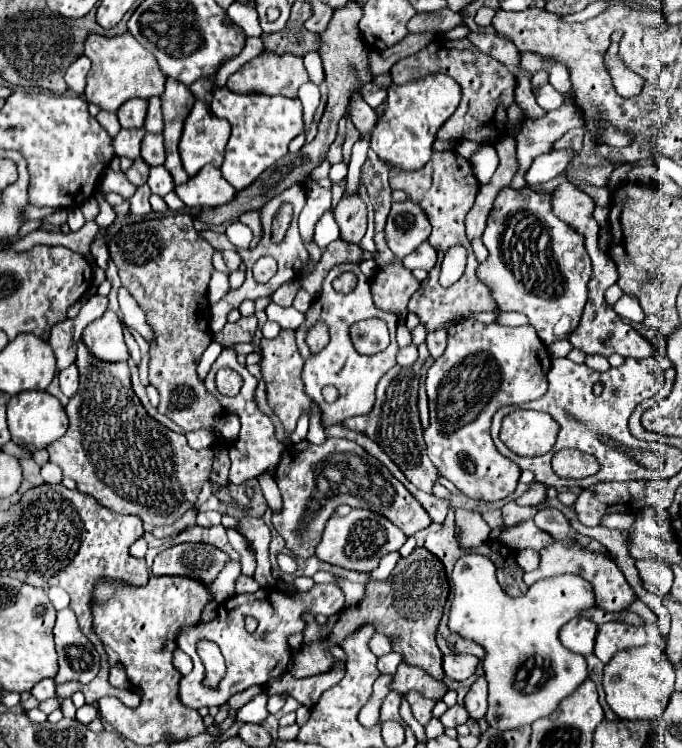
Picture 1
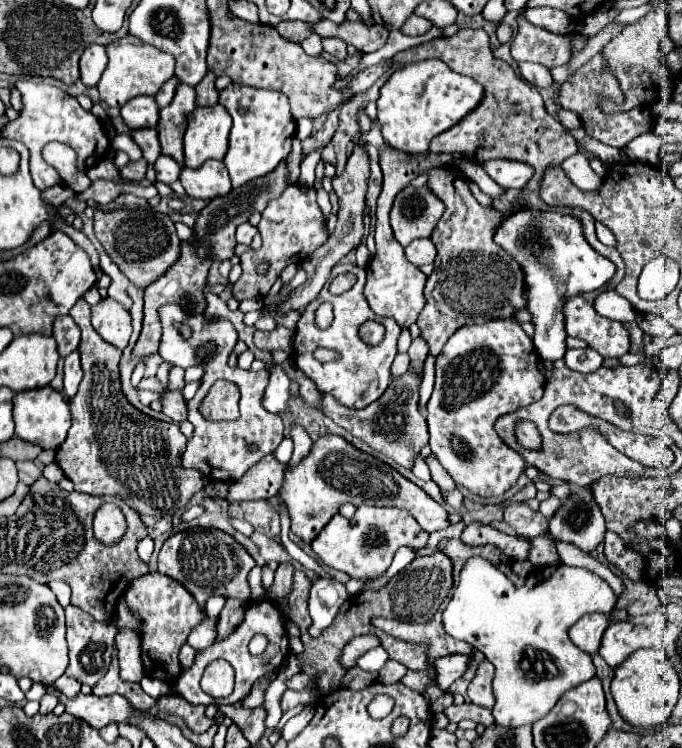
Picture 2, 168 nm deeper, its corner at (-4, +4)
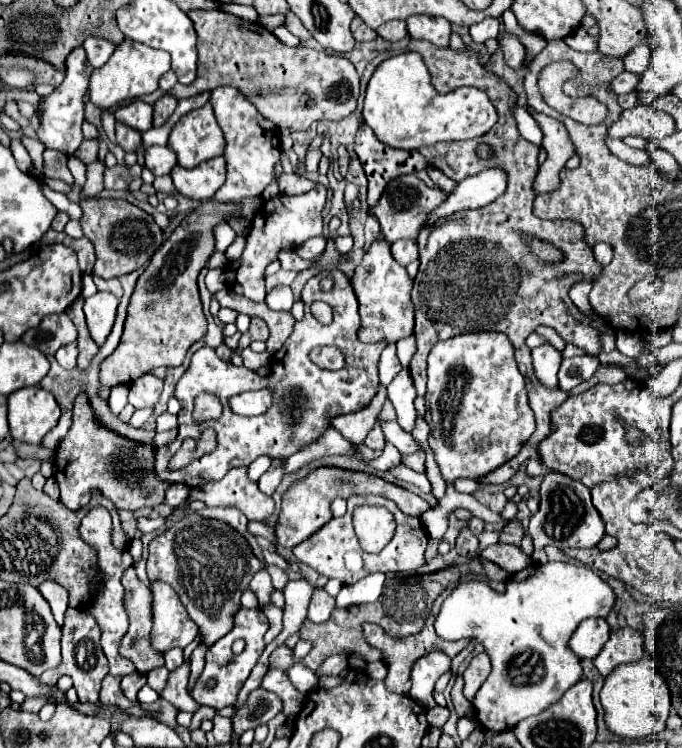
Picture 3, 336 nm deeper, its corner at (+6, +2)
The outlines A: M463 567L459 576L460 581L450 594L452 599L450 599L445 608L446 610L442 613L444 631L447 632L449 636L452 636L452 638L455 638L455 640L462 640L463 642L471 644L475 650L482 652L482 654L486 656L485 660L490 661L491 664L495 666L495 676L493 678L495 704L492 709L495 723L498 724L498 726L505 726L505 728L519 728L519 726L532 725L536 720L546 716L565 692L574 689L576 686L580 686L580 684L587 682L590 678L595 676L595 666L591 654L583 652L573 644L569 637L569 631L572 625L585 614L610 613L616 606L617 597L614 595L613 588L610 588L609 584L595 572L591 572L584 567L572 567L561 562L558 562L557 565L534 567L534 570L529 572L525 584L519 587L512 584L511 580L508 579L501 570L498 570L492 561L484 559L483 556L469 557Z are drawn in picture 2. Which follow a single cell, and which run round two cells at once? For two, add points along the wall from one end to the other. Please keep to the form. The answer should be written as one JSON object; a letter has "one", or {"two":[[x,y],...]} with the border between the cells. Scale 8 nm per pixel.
{"A":"one"}

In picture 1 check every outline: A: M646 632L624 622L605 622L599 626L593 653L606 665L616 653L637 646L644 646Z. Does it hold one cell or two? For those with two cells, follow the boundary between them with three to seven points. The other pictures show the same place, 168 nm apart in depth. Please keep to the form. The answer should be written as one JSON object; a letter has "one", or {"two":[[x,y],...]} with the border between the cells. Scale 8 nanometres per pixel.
{"A":"one"}

